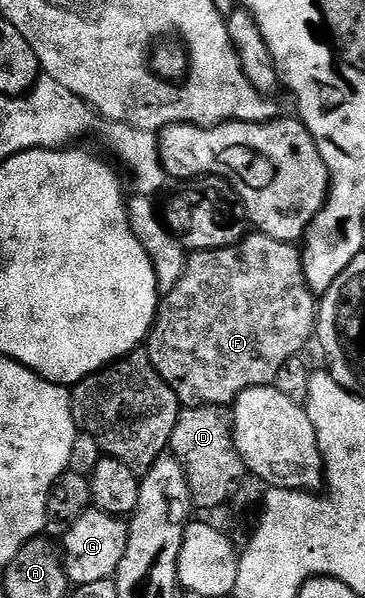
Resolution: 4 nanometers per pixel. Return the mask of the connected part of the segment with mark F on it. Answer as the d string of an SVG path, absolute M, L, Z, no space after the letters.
M248 233L233 247L223 247L213 251L193 251L189 254L188 264L182 273L182 281L178 281L178 285L174 285L174 289L170 289L170 293L161 298L160 308L156 310L156 320L152 322L152 331L146 340L146 350L154 369L158 369L162 381L166 381L170 389L174 389L184 407L228 407L235 403L236 398L246 389L273 386L278 372L282 370L282 364L290 361L290 357L300 355L303 347L308 342L310 344L313 342L318 299L308 287L308 282L304 280L300 253L301 248L297 244L274 241L274 237L266 237L259 233Z

